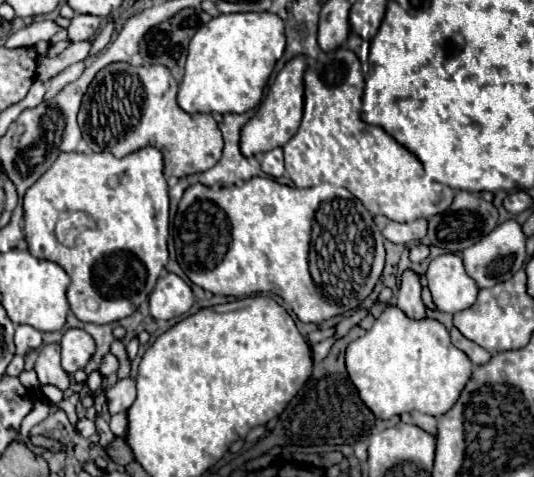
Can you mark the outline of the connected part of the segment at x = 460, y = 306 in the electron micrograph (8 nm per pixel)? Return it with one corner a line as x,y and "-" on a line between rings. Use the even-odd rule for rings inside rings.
441,254
427,268
427,286
439,312
461,312
477,300
477,284
463,268
459,254

